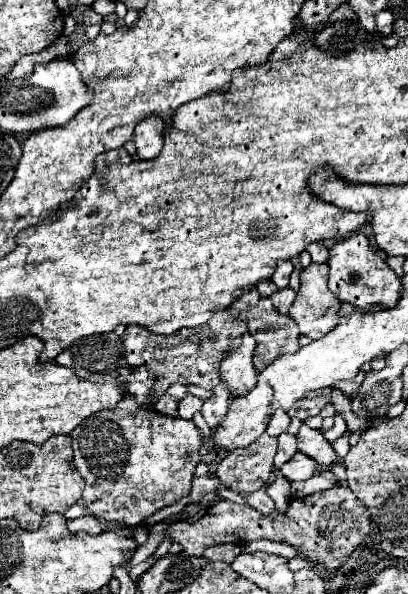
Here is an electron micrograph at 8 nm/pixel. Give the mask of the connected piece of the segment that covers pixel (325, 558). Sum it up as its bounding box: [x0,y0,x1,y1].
[162,485,370,569]

